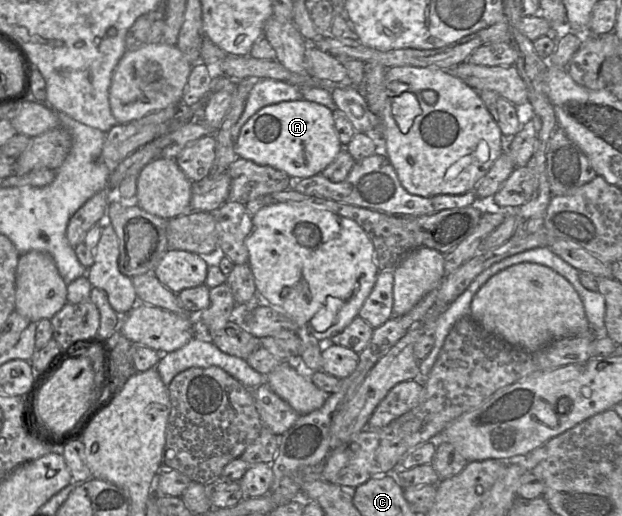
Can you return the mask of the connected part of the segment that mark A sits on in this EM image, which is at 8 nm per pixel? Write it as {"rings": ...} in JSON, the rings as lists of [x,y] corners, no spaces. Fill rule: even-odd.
{"rings":[[[304,98],[262,108],[244,124],[235,144],[239,158],[273,167],[293,180],[320,175],[343,148],[335,128],[335,114],[326,106]]]}

